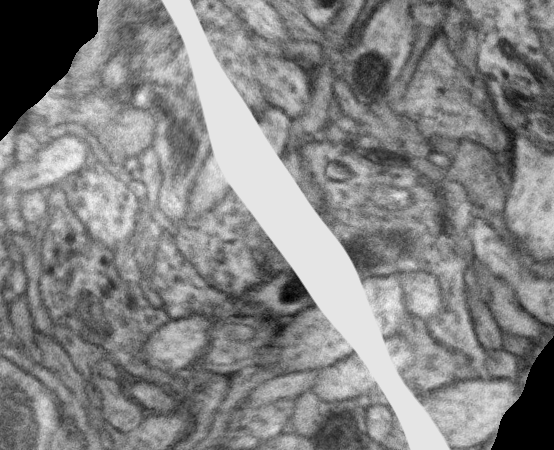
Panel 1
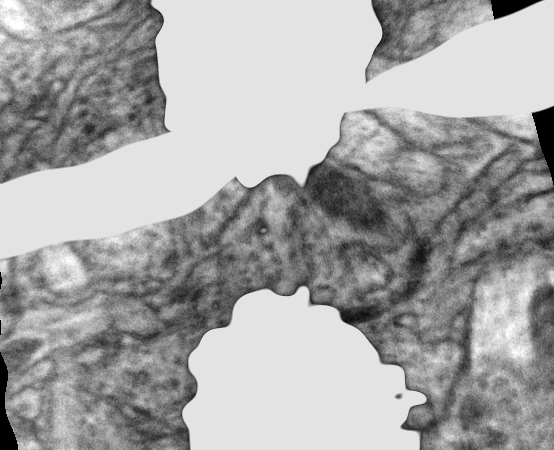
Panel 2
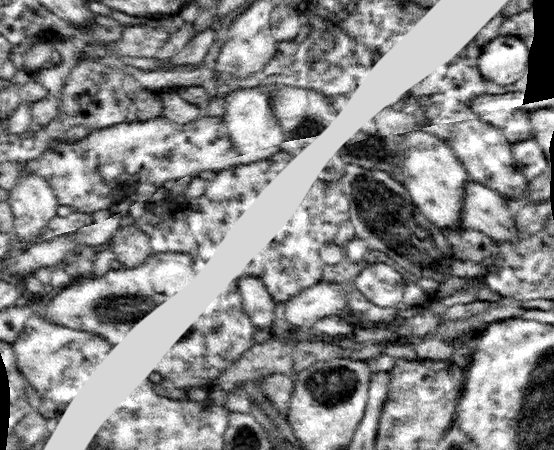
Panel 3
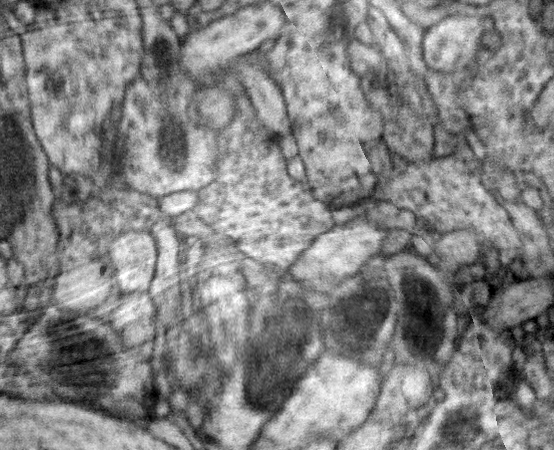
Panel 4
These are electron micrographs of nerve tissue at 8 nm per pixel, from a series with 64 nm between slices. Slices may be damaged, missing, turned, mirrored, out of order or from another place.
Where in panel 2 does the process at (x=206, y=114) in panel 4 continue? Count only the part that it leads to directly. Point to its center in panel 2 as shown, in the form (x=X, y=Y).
(x=133, y=316)

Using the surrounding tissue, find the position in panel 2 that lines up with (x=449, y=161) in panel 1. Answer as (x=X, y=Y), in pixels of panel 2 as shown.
(x=413, y=320)

